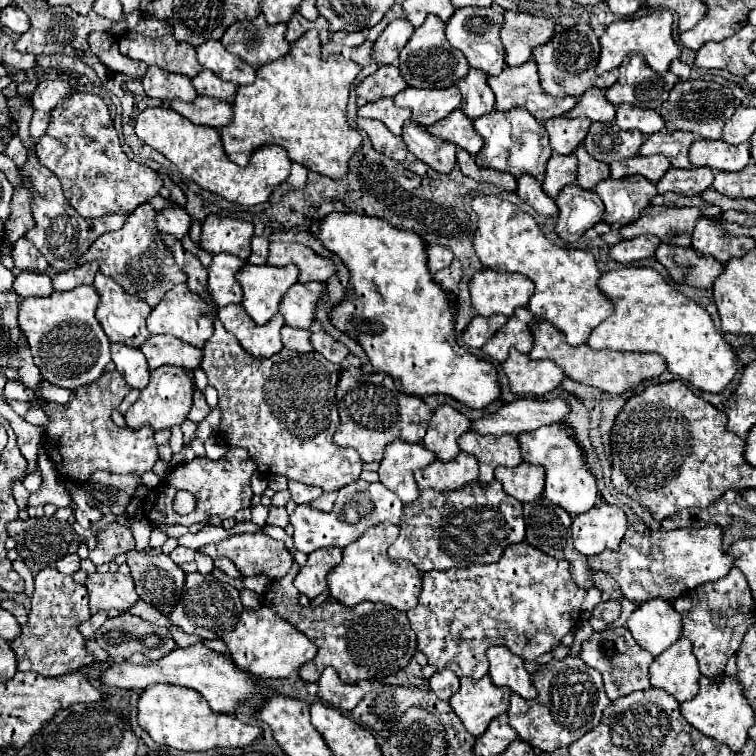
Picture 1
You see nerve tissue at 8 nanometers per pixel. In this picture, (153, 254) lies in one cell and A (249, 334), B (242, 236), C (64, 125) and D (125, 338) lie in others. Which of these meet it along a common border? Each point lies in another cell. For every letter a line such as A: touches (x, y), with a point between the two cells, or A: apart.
A: apart
B: apart
C: touches (136, 207)
D: touches (124, 289)

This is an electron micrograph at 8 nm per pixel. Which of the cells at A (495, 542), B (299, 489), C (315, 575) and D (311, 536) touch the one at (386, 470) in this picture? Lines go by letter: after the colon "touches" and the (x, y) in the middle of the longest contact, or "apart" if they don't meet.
A: touches (414, 500)
B: apart
C: apart
D: touches (392, 491)

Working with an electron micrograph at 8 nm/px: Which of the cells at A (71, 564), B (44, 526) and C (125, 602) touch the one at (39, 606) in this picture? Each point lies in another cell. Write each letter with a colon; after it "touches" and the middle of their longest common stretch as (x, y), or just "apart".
A: touches (62, 572)
B: touches (45, 567)
C: touches (88, 599)

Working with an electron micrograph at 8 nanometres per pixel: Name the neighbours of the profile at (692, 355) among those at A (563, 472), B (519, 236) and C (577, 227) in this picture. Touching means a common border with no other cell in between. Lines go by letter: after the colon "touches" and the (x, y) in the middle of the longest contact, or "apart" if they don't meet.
A: apart
B: touches (608, 301)
C: apart

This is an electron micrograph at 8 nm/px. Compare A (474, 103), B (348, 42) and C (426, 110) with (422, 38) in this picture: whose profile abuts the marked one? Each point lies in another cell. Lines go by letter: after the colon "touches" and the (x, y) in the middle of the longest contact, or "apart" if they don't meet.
A: touches (464, 76)
B: apart
C: touches (431, 87)

